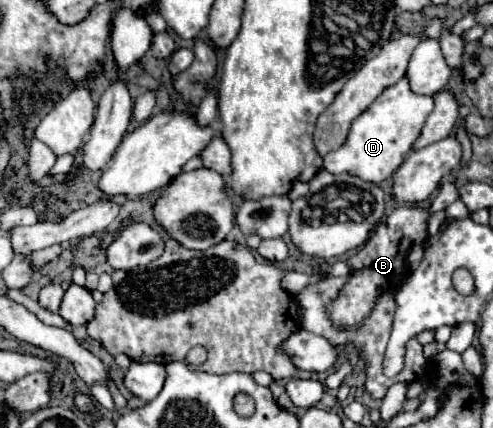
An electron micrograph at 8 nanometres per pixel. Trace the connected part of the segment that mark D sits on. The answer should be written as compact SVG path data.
M407 77L399 79L393 87L387 87L353 123L345 143L323 157L323 169L341 175L351 173L369 183L381 183L389 179L395 169L405 161L411 145L419 137L427 115L433 111L433 97L417 95L409 89Z

